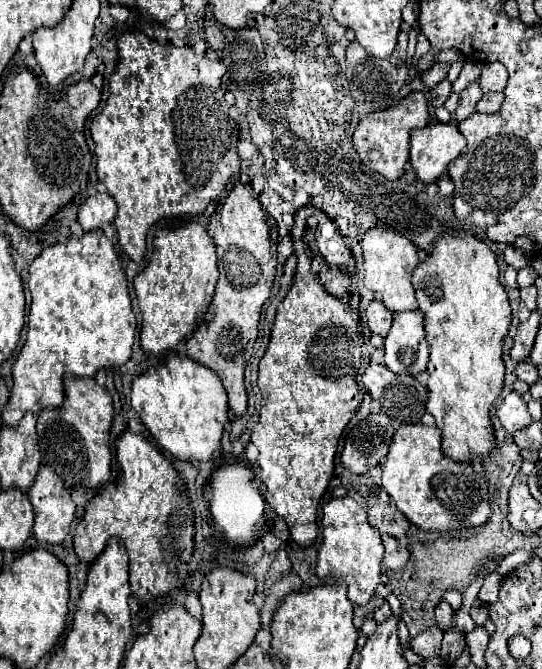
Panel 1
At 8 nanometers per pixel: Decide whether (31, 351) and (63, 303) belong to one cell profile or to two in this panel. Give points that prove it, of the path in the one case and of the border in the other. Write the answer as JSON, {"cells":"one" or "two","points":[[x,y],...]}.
{"cells":"one","points":[[32,350],[74,345]]}

